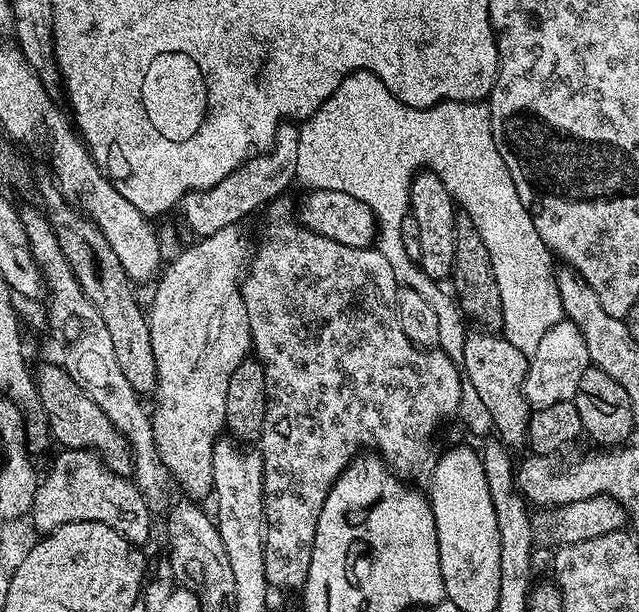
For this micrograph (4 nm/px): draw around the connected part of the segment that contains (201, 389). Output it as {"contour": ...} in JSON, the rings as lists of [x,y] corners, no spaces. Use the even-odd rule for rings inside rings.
{"contour":[[[240,225],[219,228],[206,238],[197,238],[194,246],[186,245],[174,262],[168,263],[160,271],[156,279],[157,287],[153,290],[153,303],[147,306],[147,317],[149,319],[149,331],[151,332],[151,352],[155,354],[155,372],[157,373],[157,407],[152,407],[151,417],[153,419],[153,431],[155,432],[155,444],[161,457],[161,463],[169,469],[169,477],[178,487],[181,486],[186,495],[193,500],[209,498],[213,493],[213,445],[217,439],[222,437],[225,430],[225,409],[227,408],[227,380],[231,380],[231,372],[239,368],[239,364],[250,353],[253,337],[247,320],[247,308],[243,304],[241,295],[241,279],[243,277],[243,262],[241,266],[241,229]]]}

